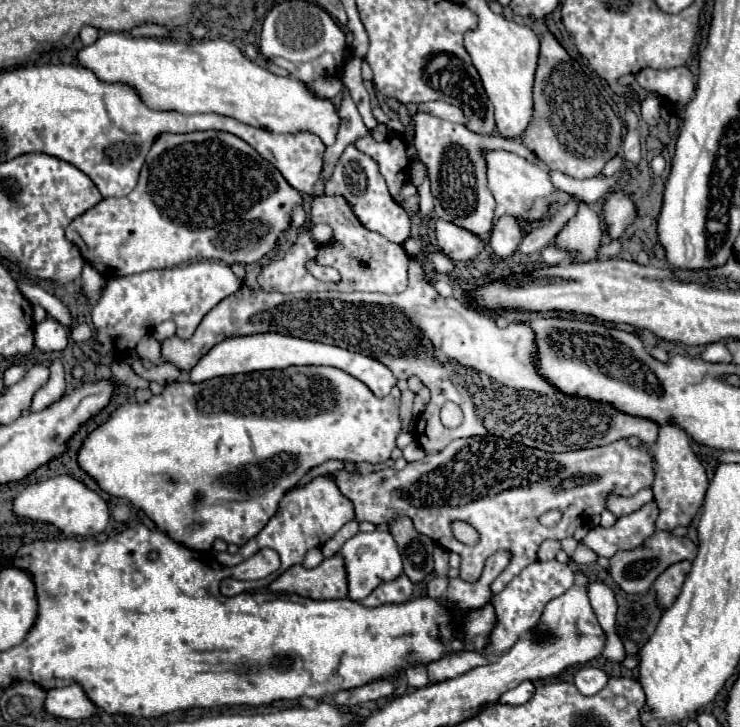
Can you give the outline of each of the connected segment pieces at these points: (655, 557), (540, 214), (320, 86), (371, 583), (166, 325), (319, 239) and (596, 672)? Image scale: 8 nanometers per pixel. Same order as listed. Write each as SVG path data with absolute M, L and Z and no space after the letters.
M655 531L653 537L649 537L639 549L633 551L619 551L615 553L611 561L611 577L615 583L625 591L625 593L641 593L647 591L653 581L673 563L683 561L683 559L693 559L697 555L697 545L691 543L689 537L673 537L667 531Z
M557 191L555 195L551 195L551 199L537 199L535 203L531 203L531 209L527 213L527 219L517 217L519 219L521 233L527 235L527 233L531 233L535 229L545 227L557 215L557 211L563 205L567 205L571 199L573 199L573 195L563 193L563 191Z
M335 77L317 79L317 81L309 83L309 87L311 87L317 95L321 95L321 97L329 97L329 99L337 97L339 93L343 93L343 83L341 83L339 79L335 79Z
M357 533L353 535L341 549L341 557L345 559L345 569L347 569L347 583L349 583L349 597L355 601L365 599L377 585L383 581L391 581L403 573L403 563L399 557L397 543L391 533Z
M163 321L155 327L155 339L157 341L163 341L163 339L173 337L173 335L175 335L175 323L171 323L171 321Z
M323 223L311 227L311 239L313 243L331 243L331 227Z
M581 667L575 673L575 687L583 695L595 695L607 685L607 673L597 667Z

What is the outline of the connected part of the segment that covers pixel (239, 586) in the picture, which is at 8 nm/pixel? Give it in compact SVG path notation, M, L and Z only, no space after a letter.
M321 475L321 477L315 477L313 481L309 481L307 485L303 487L295 487L291 489L289 493L283 495L283 499L279 501L279 507L277 507L277 513L269 519L269 523L259 531L257 537L249 539L245 545L239 547L239 551L235 555L231 553L217 553L217 551L211 551L211 555L225 567L235 567L239 565L241 561L249 559L251 555L255 555L259 549L263 547L269 547L273 551L279 553L281 557L281 567L265 577L265 579L259 579L259 581L227 581L221 585L221 593L227 595L227 597L233 597L233 595L239 595L239 593L249 593L249 591L261 591L265 589L275 577L279 577L283 571L287 571L289 567L297 565L303 561L305 553L313 547L321 547L323 543L327 543L345 523L353 521L355 519L355 513L353 513L353 503L341 495L341 491L337 489L337 485L333 483L331 477L327 475Z

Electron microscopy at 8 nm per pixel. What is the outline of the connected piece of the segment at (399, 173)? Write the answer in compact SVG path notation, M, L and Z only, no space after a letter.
M367 135L359 139L355 147L365 155L369 155L373 161L377 161L379 171L385 177L391 195L395 197L399 187L409 181L409 159L405 157L405 143L399 137L391 137L383 143L375 143L373 137Z

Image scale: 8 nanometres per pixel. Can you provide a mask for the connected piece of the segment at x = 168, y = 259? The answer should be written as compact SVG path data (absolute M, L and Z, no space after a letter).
M195 131L195 133L163 133L151 147L145 165L141 169L137 187L125 195L125 197L109 197L99 201L95 207L87 209L83 215L75 217L71 221L71 225L67 227L67 239L71 239L77 245L77 233L81 235L81 239L85 241L85 251L83 257L85 261L95 267L105 279L109 277L125 277L131 273L143 273L149 269L167 269L167 267L177 267L181 263L189 263L189 261L221 261L225 265L233 265L233 263L257 263L261 257L265 257L267 253L271 253L275 249L275 243L279 239L279 235L291 225L291 213L297 205L303 205L301 195L283 179L283 175L267 161L263 159L249 143L245 143L243 139L231 135L231 133L223 133L223 131Z

